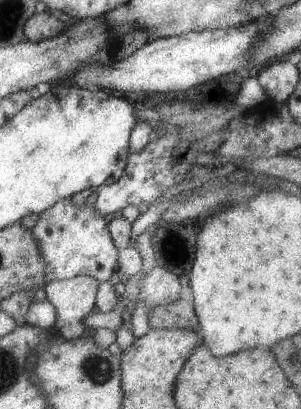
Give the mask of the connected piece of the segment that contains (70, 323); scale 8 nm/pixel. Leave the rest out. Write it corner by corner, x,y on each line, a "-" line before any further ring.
89,275
53,281
43,289
55,305
58,321
55,330
65,339
78,339
85,332
83,318
99,305
101,281

